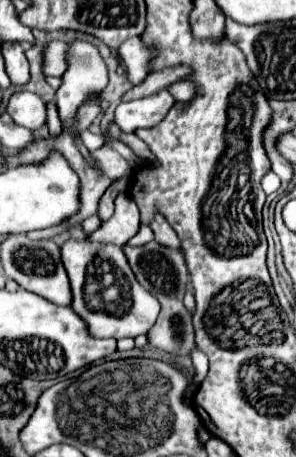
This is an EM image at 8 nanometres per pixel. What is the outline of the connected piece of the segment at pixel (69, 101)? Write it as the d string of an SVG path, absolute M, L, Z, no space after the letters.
M72 39L66 43L68 49L66 49L66 63L68 63L68 69L64 71L62 75L62 85L60 89L56 91L56 105L58 105L58 113L60 113L60 119L64 123L70 123L72 117L76 115L76 109L88 101L90 93L102 93L108 85L108 67L98 51L96 45L92 45L90 41L82 41L82 39Z

